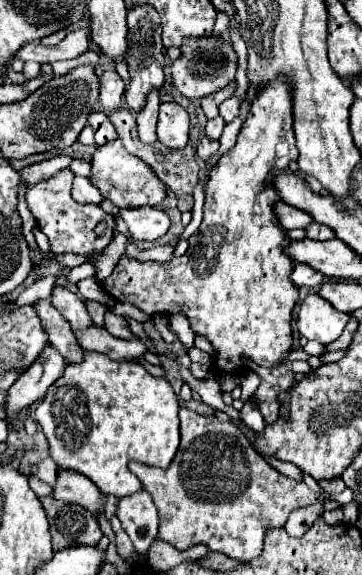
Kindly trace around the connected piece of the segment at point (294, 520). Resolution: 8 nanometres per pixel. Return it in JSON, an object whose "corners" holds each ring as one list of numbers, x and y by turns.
{"corners":[[314,503,310,507,304,507,304,509,296,509,292,511,292,515,288,517,284,529,292,535,292,537,300,537,304,535,312,523,324,513,324,503]]}

